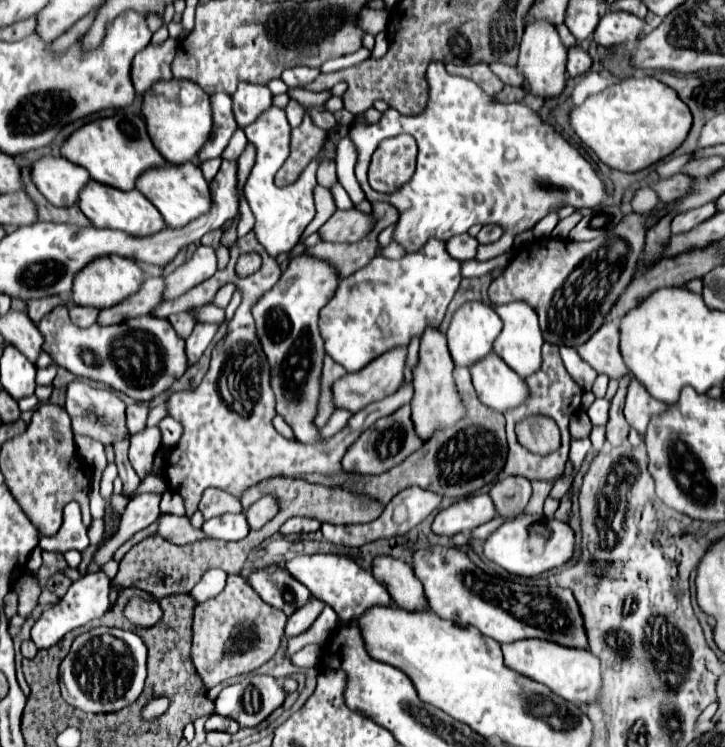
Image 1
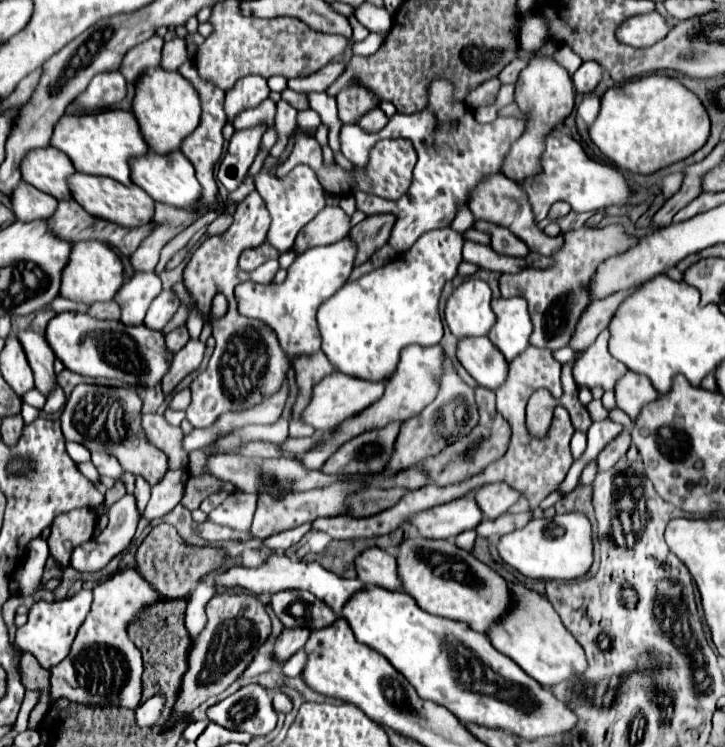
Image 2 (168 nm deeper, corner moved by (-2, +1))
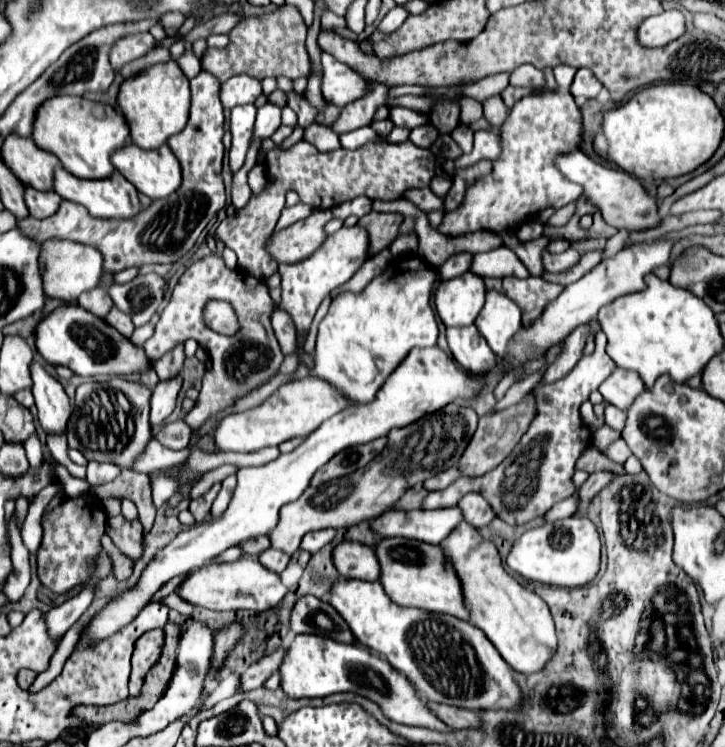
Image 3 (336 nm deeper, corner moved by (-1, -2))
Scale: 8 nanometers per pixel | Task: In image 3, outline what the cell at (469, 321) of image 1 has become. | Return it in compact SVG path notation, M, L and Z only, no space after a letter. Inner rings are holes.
M471 271L441 281L435 289L435 309L447 327L473 325L485 303L483 277Z

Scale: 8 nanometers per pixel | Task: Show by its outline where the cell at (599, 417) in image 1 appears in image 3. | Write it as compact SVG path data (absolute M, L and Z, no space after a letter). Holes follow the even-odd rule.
M623 439L615 441L615 443L607 449L607 457L613 459L615 463L621 463L621 465L629 459L629 455L631 455L631 451L629 451L629 447L627 447L627 443L625 443Z

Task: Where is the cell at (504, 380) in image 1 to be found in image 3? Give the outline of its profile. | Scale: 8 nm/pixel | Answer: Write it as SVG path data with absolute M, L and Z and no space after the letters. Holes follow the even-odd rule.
M449 327L445 335L453 357L461 367L477 373L485 373L495 367L497 357L489 351L485 339L481 339L477 327Z

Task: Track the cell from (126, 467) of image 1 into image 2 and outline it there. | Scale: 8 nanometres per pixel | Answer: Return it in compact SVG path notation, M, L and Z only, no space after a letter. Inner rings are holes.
M134 494L122 496L110 510L108 510L108 526L102 530L100 536L90 538L82 546L74 548L70 566L80 572L98 572L102 570L116 554L128 548L134 538L140 514L136 506Z

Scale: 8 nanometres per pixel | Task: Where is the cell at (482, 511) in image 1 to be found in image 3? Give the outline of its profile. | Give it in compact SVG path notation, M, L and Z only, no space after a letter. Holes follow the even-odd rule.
M459 507L433 511L385 511L371 521L373 533L379 537L407 537L423 543L439 545L449 531L463 521Z

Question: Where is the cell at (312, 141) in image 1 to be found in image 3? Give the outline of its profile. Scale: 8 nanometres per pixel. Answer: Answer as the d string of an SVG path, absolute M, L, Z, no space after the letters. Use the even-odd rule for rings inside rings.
M299 141L291 149L271 149L265 167L265 189L259 195L251 195L247 205L237 209L231 217L225 217L215 231L217 237L235 251L239 269L261 281L267 281L277 271L277 263L265 251L265 243L275 229L281 209L285 206L285 193L289 189L297 191L301 203L315 209L333 209L359 195L367 195L369 199L393 201L399 199L401 193L407 189L429 187L435 175L435 157L429 149L415 147L411 141L365 143L365 147L359 147L355 151L335 149L329 153L321 153L315 145Z

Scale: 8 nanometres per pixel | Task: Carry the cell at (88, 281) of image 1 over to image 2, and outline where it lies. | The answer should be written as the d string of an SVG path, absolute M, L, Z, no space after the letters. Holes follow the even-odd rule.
M98 240L76 242L74 250L70 254L70 262L66 264L66 270L62 272L60 296L90 306L94 302L114 300L114 296L122 288L124 280L126 280L124 264L122 264L120 256L108 244L98 242Z

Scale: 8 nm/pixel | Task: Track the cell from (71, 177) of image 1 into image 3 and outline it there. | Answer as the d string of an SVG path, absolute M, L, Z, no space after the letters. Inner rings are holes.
M9 135L1 147L1 159L23 185L39 191L53 189L53 169L59 161L53 159L51 153L39 149L33 139Z

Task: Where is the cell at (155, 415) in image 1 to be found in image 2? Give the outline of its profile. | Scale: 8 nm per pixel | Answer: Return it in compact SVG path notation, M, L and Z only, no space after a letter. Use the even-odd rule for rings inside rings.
M184 388L172 396L172 400L168 402L168 410L186 410L188 404L190 404L190 390Z

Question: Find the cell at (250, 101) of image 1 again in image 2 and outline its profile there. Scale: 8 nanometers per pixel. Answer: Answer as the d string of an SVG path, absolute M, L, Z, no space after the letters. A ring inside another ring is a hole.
M244 76L236 82L232 90L226 92L224 110L228 116L228 122L234 122L238 112L244 112L248 108L256 108L262 100L266 100L270 94L270 88L266 84L266 78L262 76Z

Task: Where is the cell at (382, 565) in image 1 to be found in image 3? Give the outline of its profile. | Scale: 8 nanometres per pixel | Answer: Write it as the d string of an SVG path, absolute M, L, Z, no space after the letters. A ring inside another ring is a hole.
M349 539L341 541L333 549L333 565L345 579L363 579L363 581L379 579L379 561L373 549L357 541Z

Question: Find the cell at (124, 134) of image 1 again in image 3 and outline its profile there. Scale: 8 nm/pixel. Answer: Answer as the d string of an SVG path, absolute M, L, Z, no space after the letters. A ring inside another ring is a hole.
M61 95L57 99L47 99L37 109L37 119L33 123L33 135L37 147L53 153L61 165L73 173L75 177L85 179L105 179L113 173L113 165L109 161L111 153L123 147L129 141L129 127L119 111L111 105L103 103L103 117L93 113L93 101L73 95Z

